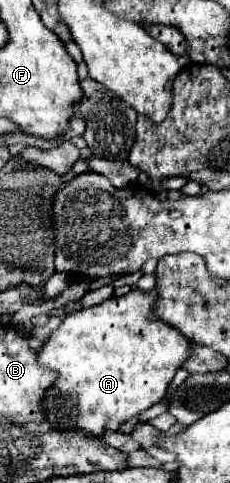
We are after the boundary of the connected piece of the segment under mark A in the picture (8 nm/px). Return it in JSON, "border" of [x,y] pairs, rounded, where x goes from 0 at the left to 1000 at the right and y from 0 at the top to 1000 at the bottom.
{"border":[[[574,598],[557,611],[478,615],[435,631],[287,652],[278,669],[226,689],[191,723],[165,731],[174,756],[261,772],[252,793],[200,814],[200,863],[217,880],[443,905],[461,892],[513,892],[530,876],[722,822],[757,772],[826,739],[826,702],[809,702],[809,694],[765,677],[670,660],[670,652],[652,652],[652,636],[670,636],[670,607]]]}

